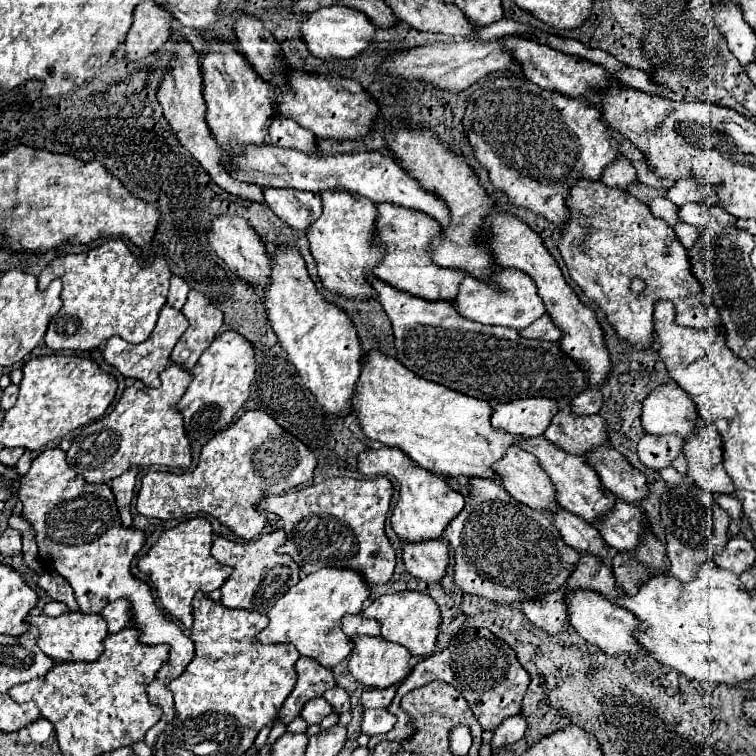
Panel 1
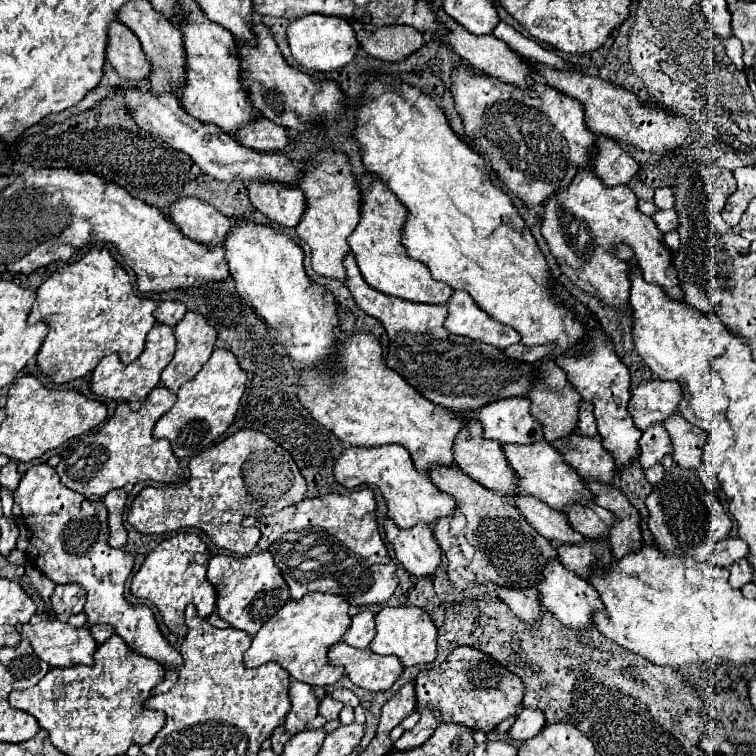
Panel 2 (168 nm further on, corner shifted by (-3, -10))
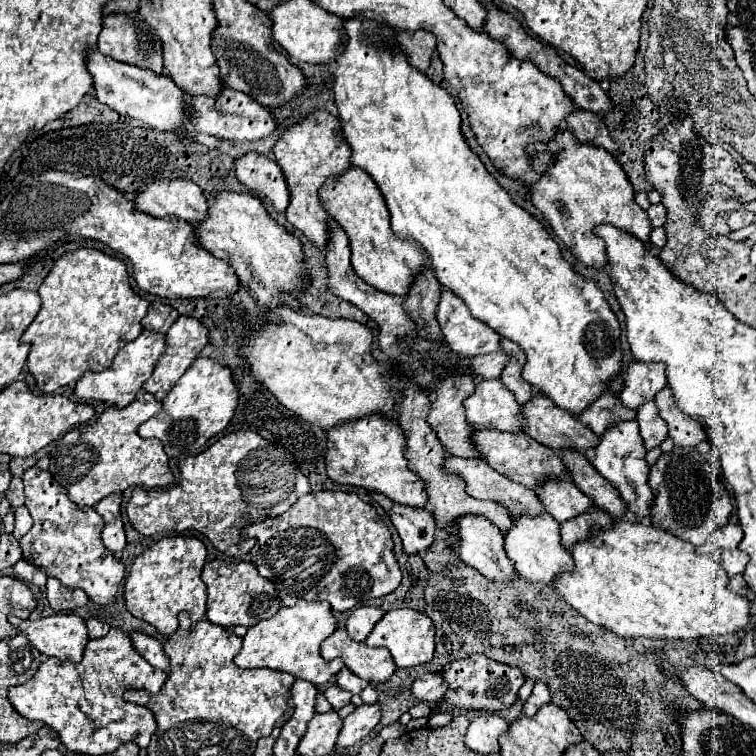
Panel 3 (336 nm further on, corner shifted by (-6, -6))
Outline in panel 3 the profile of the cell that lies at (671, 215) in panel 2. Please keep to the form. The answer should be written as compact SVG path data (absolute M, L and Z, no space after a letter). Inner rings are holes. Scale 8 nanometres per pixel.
M662 204L650 206L650 208L646 210L646 214L648 214L648 218L650 218L650 226L652 226L652 228L658 228L658 226L662 226L662 224L666 222L666 208L664 208Z

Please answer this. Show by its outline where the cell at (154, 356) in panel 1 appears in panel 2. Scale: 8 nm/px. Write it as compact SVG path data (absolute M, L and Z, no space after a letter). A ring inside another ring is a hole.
M157 322L155 328L147 336L147 348L143 350L143 356L139 356L139 360L131 364L123 364L119 354L109 354L99 362L99 366L91 374L91 390L97 396L105 396L113 400L127 400L131 408L137 410L143 404L143 400L149 396L149 392L159 384L163 368L173 360L175 346L177 346L175 328Z

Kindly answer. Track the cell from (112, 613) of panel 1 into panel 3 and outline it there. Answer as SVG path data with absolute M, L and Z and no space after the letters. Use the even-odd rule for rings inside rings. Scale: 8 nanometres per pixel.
M98 618L86 620L86 626L88 626L88 636L90 636L90 638L102 638L102 636L106 636L108 630L110 630L110 626L108 626L106 622L98 620Z

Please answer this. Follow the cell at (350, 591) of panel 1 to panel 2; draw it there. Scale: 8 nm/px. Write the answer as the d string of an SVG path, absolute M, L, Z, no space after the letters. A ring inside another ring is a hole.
M309 592L301 600L289 600L267 624L263 624L263 628L253 636L251 648L245 652L243 660L251 668L257 668L265 662L277 662L295 680L313 686L335 684L343 676L345 668L333 666L327 658L327 652L329 646L341 642L349 624L349 602L343 596Z

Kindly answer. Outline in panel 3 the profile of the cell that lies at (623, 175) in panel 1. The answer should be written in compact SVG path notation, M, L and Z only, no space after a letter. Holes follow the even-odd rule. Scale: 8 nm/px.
M576 108L572 114L566 116L566 126L570 130L574 130L574 134L580 142L592 142L596 146L606 148L612 154L618 152L618 146L612 142L610 134L608 134L608 130L598 114Z

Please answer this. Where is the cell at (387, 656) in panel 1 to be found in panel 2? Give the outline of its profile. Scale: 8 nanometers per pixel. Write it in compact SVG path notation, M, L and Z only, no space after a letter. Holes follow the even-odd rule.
M345 642L331 648L329 660L335 666L343 666L351 682L369 692L389 690L403 674L403 664L397 656L379 656L371 650L357 650Z

